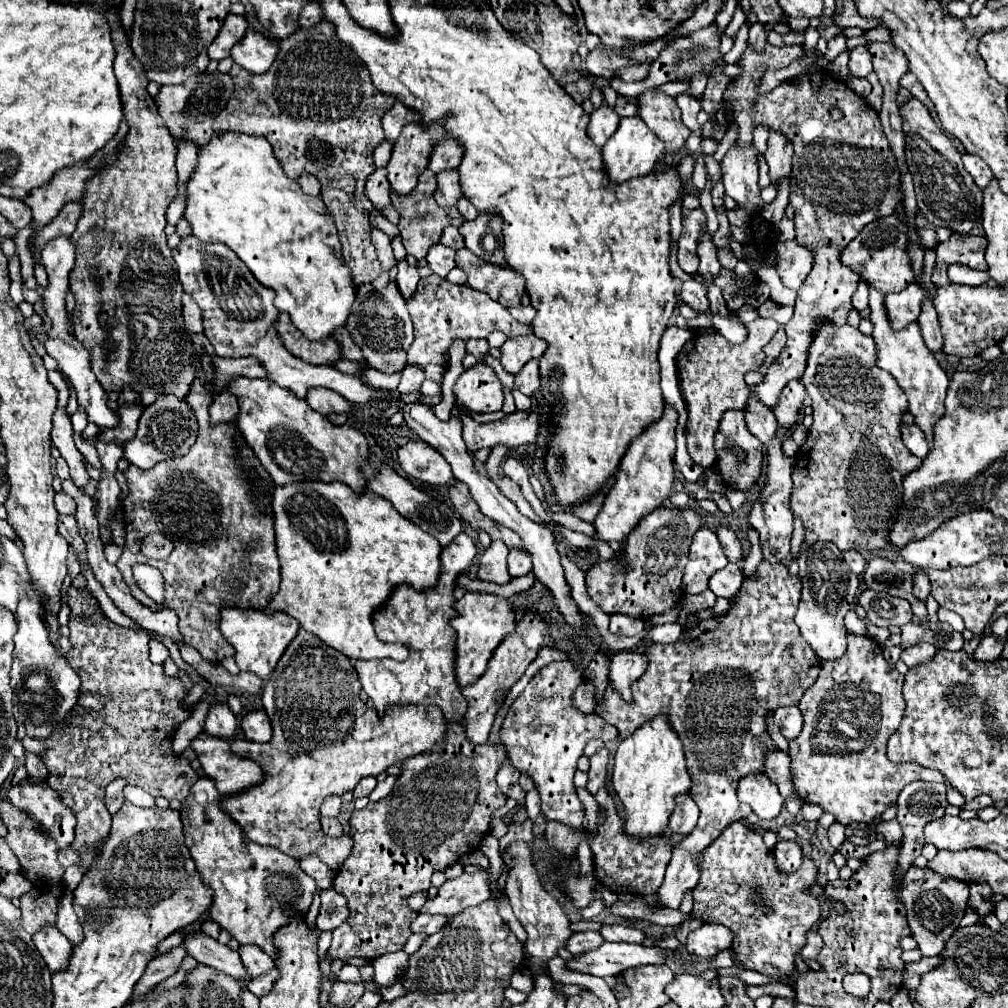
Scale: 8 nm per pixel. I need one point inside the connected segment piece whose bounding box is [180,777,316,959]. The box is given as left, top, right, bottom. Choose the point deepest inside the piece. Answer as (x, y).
(257, 889)

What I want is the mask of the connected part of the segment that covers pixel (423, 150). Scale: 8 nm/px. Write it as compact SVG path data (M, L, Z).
M434 121L434 125L424 131L414 131L414 123L402 129L386 167L394 193L406 195L414 189L418 175L428 167L430 149L434 149L434 145L444 139L446 131L442 129L442 121Z

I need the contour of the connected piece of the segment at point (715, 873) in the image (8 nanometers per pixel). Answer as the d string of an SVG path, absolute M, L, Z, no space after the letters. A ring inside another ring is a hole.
M738 821L738 823L732 823L710 847L706 847L700 853L698 867L700 867L700 881L692 889L694 917L702 923L720 923L732 929L732 933L736 935L732 951L744 969L758 971L768 977L776 977L778 981L794 989L798 979L794 959L806 943L806 931L822 917L820 901L806 893L806 889L816 883L816 867L812 859L804 859L802 867L792 875L780 873L776 867L774 855L764 845L762 837Z

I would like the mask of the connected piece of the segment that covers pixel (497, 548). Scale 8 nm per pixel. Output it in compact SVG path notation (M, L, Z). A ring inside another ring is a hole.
M492 541L492 545L480 557L476 579L498 583L498 585L508 585L512 577L508 573L506 557L508 557L508 547L502 541Z

